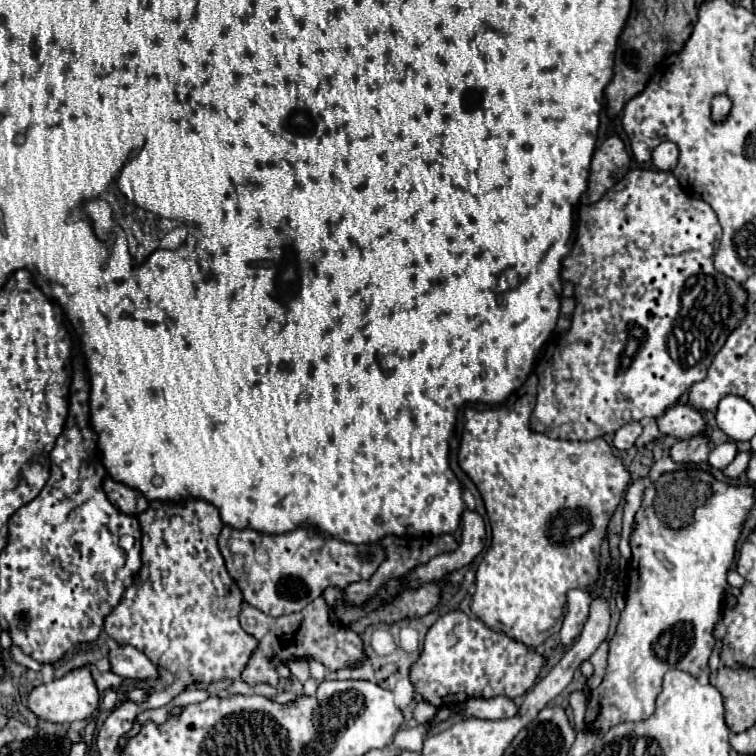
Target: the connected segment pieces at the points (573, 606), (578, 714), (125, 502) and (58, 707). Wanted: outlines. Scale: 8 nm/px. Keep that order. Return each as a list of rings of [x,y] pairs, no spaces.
[[[584,590],[568,592],[568,610],[566,610],[566,616],[562,622],[562,630],[560,630],[562,646],[570,646],[580,636],[580,632],[588,620],[590,602],[592,602],[592,596],[586,594]]]
[[[574,691],[569,698],[569,705],[574,714],[574,730],[576,733],[585,729],[586,695],[584,691]]]
[[[110,476],[104,478],[104,492],[108,500],[112,500],[112,504],[116,504],[116,508],[120,508],[120,512],[124,514],[138,516],[148,508],[148,500],[140,496],[140,492],[136,492],[134,488],[128,488],[126,484],[112,480]]]
[[[78,668],[74,672],[68,672],[64,678],[34,688],[28,698],[28,708],[42,720],[56,724],[72,724],[72,722],[88,720],[92,712],[98,708],[98,702],[100,702],[100,692],[96,688],[92,672],[88,668]]]

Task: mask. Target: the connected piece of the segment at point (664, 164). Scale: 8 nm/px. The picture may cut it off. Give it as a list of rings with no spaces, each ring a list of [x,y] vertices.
[[[662,142],[652,152],[652,162],[658,170],[672,172],[678,164],[678,146],[674,142]]]

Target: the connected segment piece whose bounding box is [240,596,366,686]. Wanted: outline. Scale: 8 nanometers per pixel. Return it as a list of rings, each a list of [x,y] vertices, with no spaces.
[[[324,596],[312,600],[304,610],[288,616],[272,618],[258,608],[252,608],[250,604],[242,604],[240,624],[252,638],[258,640],[258,648],[252,652],[246,668],[242,670],[242,680],[250,686],[256,684],[270,684],[278,686],[278,672],[276,666],[284,664],[288,660],[318,660],[326,666],[326,670],[342,670],[342,668],[358,668],[366,656],[364,656],[364,642],[362,638],[352,632],[350,628],[342,628],[330,622],[328,618],[328,604]]]

